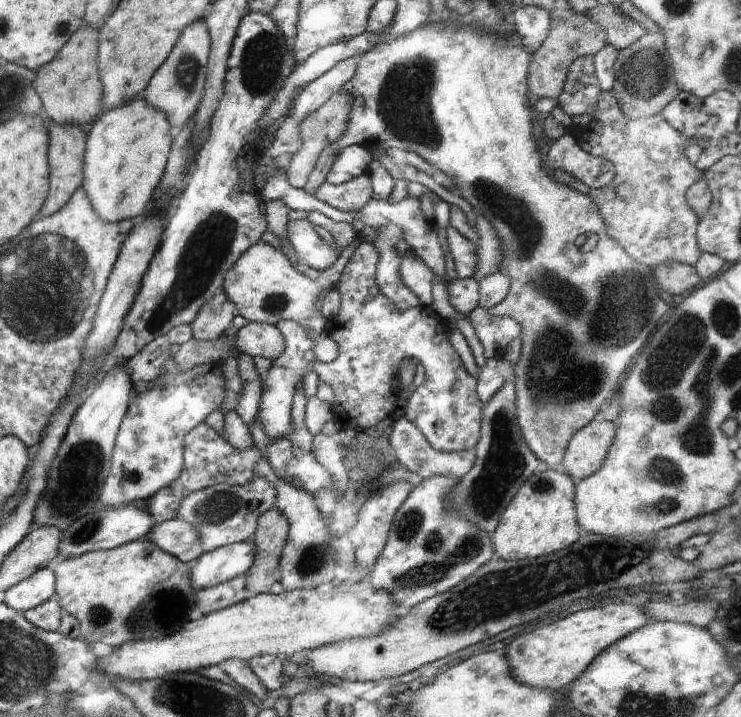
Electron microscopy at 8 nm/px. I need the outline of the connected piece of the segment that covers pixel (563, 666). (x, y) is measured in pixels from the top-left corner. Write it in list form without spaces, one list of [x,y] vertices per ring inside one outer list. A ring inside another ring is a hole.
[[[618,602],[574,612],[548,626],[534,628],[530,634],[519,634],[500,654],[508,660],[516,682],[554,692],[570,685],[608,646],[628,637],[650,622],[646,608]]]

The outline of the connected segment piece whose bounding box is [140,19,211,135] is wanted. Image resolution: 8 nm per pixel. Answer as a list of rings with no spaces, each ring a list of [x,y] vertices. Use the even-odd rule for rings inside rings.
[[[194,20],[184,32],[170,56],[160,69],[152,76],[148,87],[140,95],[146,104],[160,110],[175,135],[188,124],[192,114],[196,113],[205,92],[205,83],[208,75],[208,60],[210,53],[210,34],[204,20]]]

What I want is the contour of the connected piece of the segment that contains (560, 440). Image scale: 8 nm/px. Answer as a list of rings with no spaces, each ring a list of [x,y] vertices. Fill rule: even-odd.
[[[424,23],[417,27],[412,32],[406,32],[400,38],[394,40],[386,40],[386,42],[378,42],[376,46],[372,46],[368,52],[364,52],[356,64],[356,72],[348,83],[342,86],[341,92],[346,92],[352,96],[352,106],[350,106],[350,114],[348,114],[348,124],[344,134],[338,138],[336,142],[328,144],[328,148],[324,148],[324,152],[320,154],[314,170],[308,178],[308,182],[304,184],[302,190],[310,196],[316,194],[316,190],[320,184],[326,182],[328,172],[337,160],[338,154],[351,145],[362,146],[365,150],[373,152],[380,152],[388,150],[388,148],[398,148],[405,152],[414,152],[421,158],[426,160],[428,164],[435,169],[433,180],[445,187],[450,188],[452,192],[462,196],[466,199],[468,204],[472,207],[477,214],[475,221],[475,230],[478,232],[478,241],[473,243],[468,241],[458,230],[448,225],[442,232],[442,239],[447,250],[452,254],[455,264],[455,274],[458,278],[479,277],[480,275],[491,275],[492,273],[506,274],[510,278],[510,289],[508,295],[500,304],[490,308],[487,312],[492,316],[509,316],[510,319],[516,320],[521,327],[521,337],[515,338],[505,349],[506,353],[502,358],[490,358],[486,360],[486,364],[479,368],[473,358],[473,352],[467,344],[466,338],[461,334],[460,330],[454,328],[450,330],[448,335],[448,342],[450,346],[456,350],[456,354],[460,356],[461,362],[464,364],[466,372],[471,376],[477,378],[476,392],[478,399],[486,404],[490,398],[502,388],[502,386],[509,380],[513,379],[515,382],[515,406],[516,418],[526,441],[527,446],[532,450],[532,453],[540,461],[545,462],[548,468],[560,469],[564,454],[567,450],[568,444],[572,436],[584,428],[589,423],[592,423],[592,418],[604,409],[604,406],[610,405],[612,394],[616,394],[616,390],[620,390],[622,380],[626,378],[630,364],[636,356],[636,352],[640,350],[640,346],[648,340],[648,336],[652,334],[652,330],[656,328],[658,320],[671,311],[668,304],[661,299],[659,289],[653,279],[652,268],[632,260],[628,256],[628,252],[624,246],[612,236],[608,234],[611,231],[608,224],[604,222],[600,208],[596,206],[596,202],[589,198],[587,195],[573,190],[556,182],[551,175],[544,162],[542,156],[538,153],[536,142],[531,138],[532,134],[532,111],[533,108],[529,105],[528,101],[528,68],[530,68],[531,56],[524,50],[521,37],[516,33],[507,34],[486,34],[480,30],[472,30],[468,24],[465,26],[456,26],[456,24],[448,24],[444,28],[438,28],[436,24]],[[522,298],[528,298],[528,302],[534,302],[534,308],[540,306],[540,312],[532,310],[530,306],[524,306],[522,310]]]

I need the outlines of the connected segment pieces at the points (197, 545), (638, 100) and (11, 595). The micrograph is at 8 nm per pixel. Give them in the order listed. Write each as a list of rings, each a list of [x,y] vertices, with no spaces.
[[[184,518],[155,523],[152,531],[147,539],[152,541],[157,548],[178,558],[181,562],[198,560],[205,553],[204,544],[200,540],[200,532],[194,524],[186,522]]]
[[[647,32],[627,48],[620,49],[614,62],[615,82],[613,93],[624,115],[631,118],[657,115],[678,96],[672,62],[660,32]]]
[[[45,567],[4,592],[3,603],[20,614],[55,596],[55,572]]]

